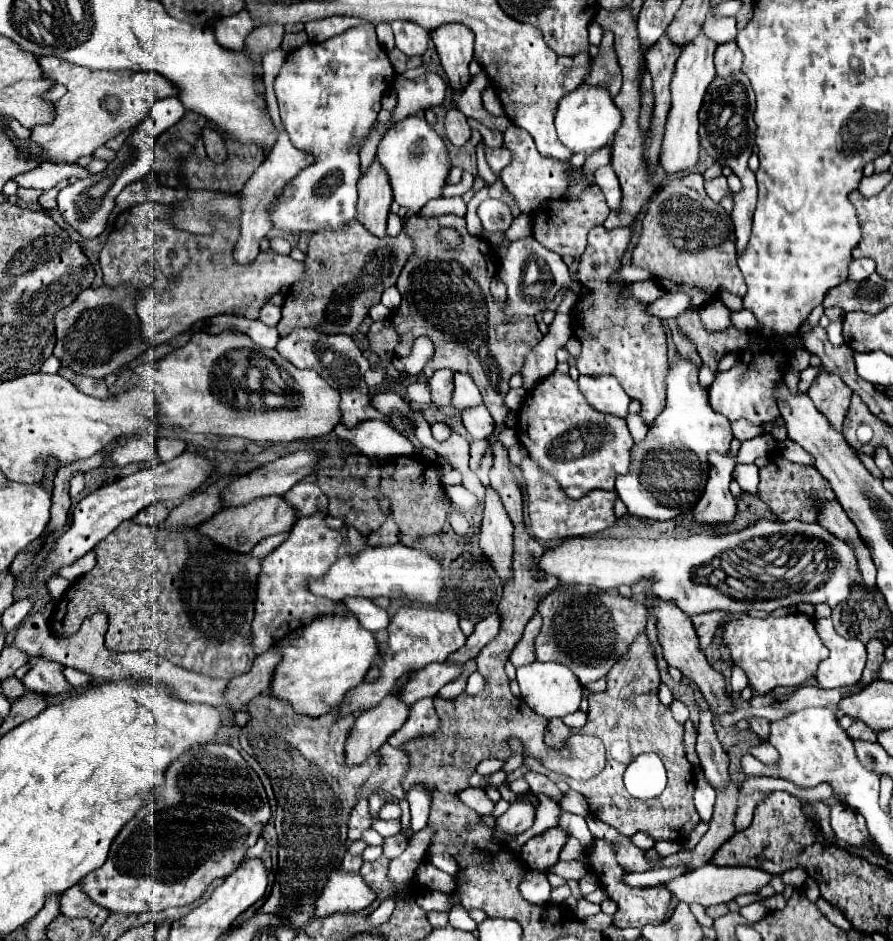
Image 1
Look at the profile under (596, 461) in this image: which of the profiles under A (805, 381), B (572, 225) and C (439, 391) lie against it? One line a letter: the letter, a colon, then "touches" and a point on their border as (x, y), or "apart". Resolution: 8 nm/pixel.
A: apart
B: apart
C: apart

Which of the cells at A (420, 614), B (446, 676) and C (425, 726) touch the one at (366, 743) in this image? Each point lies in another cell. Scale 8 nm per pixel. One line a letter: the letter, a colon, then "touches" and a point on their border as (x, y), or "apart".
A: touches (375, 705)
B: touches (401, 699)
C: touches (400, 726)

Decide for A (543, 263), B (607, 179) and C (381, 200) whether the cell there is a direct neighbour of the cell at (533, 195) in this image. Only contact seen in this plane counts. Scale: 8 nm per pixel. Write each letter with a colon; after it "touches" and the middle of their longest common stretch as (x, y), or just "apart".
A: apart
B: apart
C: apart

